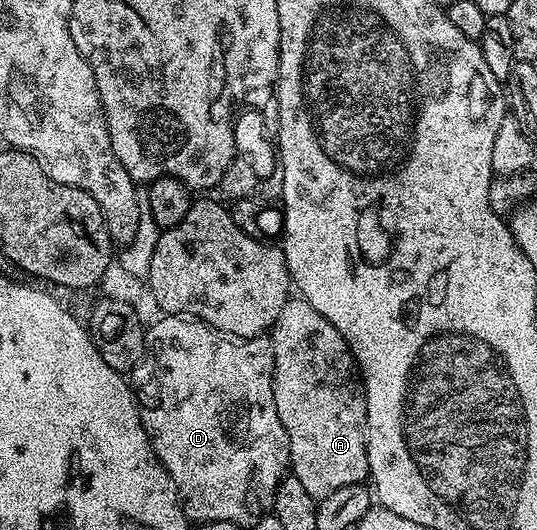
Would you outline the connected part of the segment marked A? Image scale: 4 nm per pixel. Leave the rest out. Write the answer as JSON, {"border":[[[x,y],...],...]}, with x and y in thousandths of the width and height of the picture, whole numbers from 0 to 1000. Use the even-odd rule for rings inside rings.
{"border":[[[540,562],[531,568],[527,585],[520,585],[520,600],[508,609],[505,621],[505,640],[508,643],[508,674],[512,691],[508,692],[508,742],[512,743],[512,774],[520,781],[520,796],[527,796],[527,811],[534,811],[538,828],[538,879],[542,894],[564,909],[564,919],[572,923],[572,932],[579,932],[592,947],[607,936],[624,932],[624,925],[639,925],[639,917],[655,913],[680,913],[687,906],[687,866],[683,864],[683,758],[680,757],[680,728],[672,723],[672,706],[665,691],[665,681],[657,675],[639,630],[587,585],[566,562]]]}

